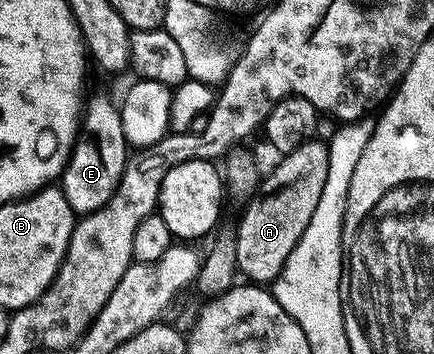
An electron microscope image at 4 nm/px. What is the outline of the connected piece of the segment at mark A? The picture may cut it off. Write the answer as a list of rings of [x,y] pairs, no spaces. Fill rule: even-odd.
[[[311,140],[277,160],[270,175],[267,178],[265,175],[253,191],[254,199],[247,204],[234,234],[238,273],[254,284],[273,283],[288,256],[292,256],[296,240],[304,236],[304,228],[308,228],[312,211],[320,204],[320,192],[328,176],[328,145],[325,141]]]

